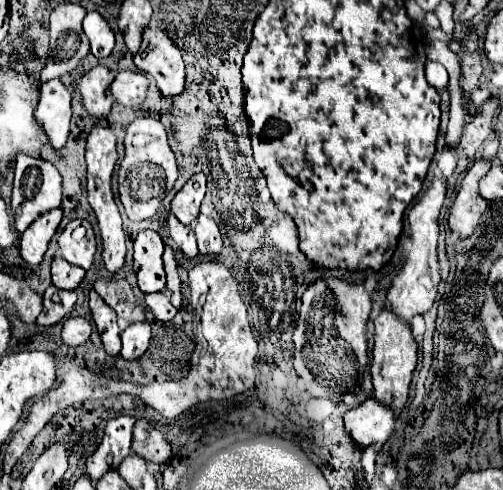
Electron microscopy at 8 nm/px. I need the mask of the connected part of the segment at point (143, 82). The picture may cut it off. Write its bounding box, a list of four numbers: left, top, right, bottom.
[110,71,148,107]

